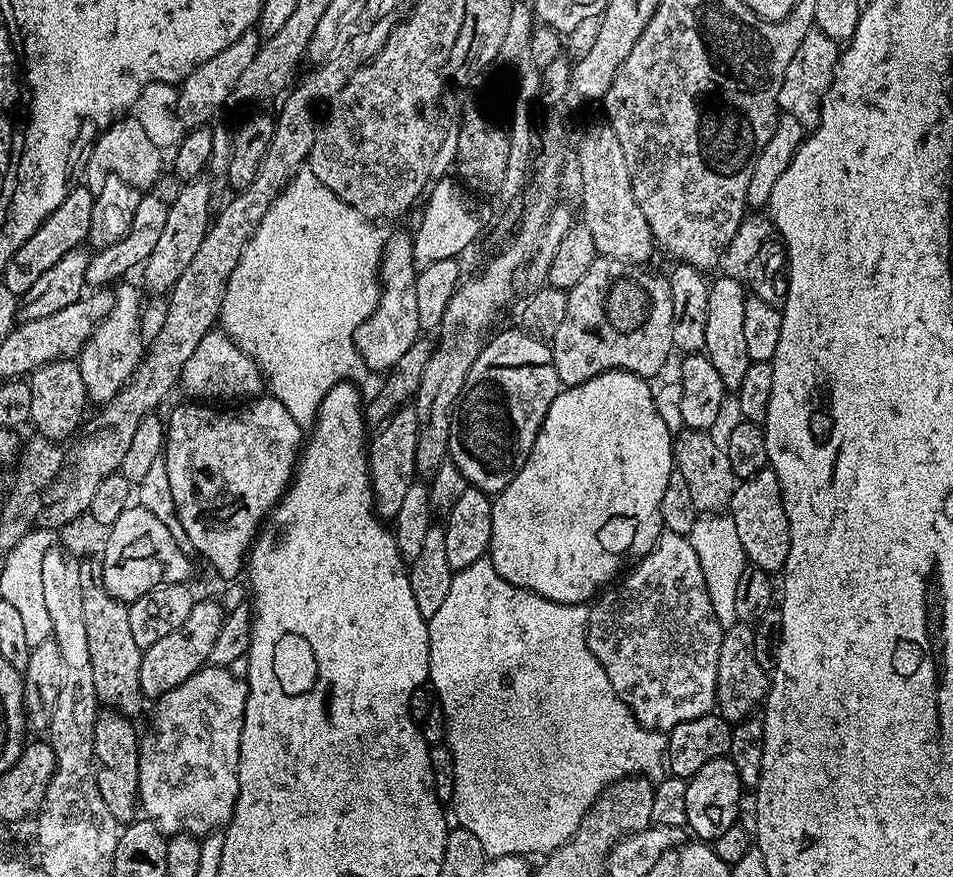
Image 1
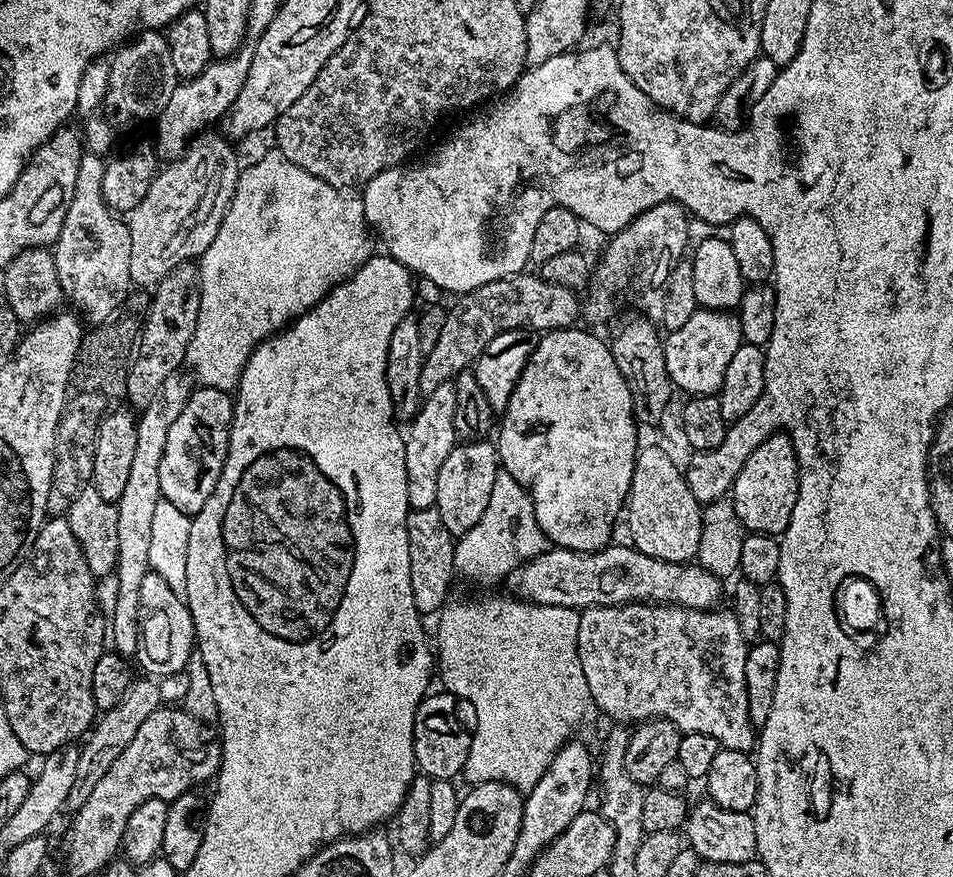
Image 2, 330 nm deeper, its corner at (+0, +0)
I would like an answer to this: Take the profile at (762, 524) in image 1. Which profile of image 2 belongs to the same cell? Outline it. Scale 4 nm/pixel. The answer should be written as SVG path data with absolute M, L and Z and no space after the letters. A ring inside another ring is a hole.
M777 434L766 438L754 454L746 458L738 478L732 484L730 499L734 510L738 514L740 524L749 533L761 532L767 536L779 537L790 526L790 518L794 514L794 506L798 498L798 486L800 485L800 464L796 461L796 451L792 445L792 439L783 434Z

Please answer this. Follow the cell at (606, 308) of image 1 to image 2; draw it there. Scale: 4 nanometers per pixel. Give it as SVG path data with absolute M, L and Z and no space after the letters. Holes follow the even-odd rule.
M667 200L638 214L638 218L615 233L609 239L612 241L601 254L600 261L595 261L592 280L582 300L583 319L588 319L592 324L604 324L614 319L623 308L633 308L633 313L659 322L662 318L664 287L670 270L689 251L688 220L688 209L673 200Z

